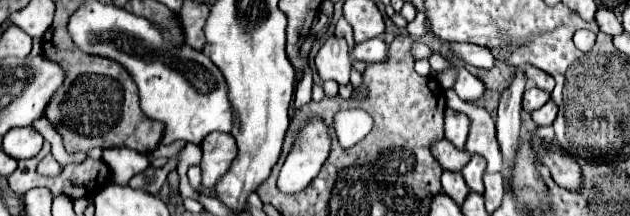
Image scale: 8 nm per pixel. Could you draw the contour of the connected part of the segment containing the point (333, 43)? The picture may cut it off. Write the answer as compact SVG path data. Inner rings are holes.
M335 35L327 37L315 55L315 67L323 81L333 79L339 85L347 85L351 71L351 57L345 39L339 39Z

